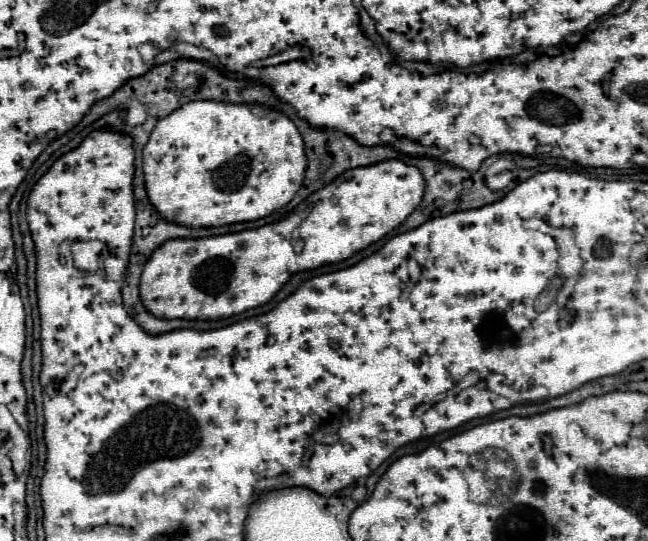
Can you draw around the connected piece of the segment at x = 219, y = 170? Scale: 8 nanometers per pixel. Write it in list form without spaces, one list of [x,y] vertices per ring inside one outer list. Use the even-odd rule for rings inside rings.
[[[191,101],[189,105],[175,109],[169,117],[163,117],[155,125],[147,145],[143,147],[143,177],[145,177],[145,189],[147,189],[147,197],[149,197],[151,205],[157,209],[157,213],[161,213],[161,217],[165,217],[165,221],[173,221],[173,223],[185,225],[185,227],[221,227],[221,225],[231,225],[231,223],[257,221],[257,219],[263,219],[267,215],[279,211],[281,207],[285,207],[293,199],[293,195],[301,187],[305,167],[307,167],[305,145],[303,145],[303,139],[301,139],[297,127],[283,113],[279,113],[279,111],[275,113],[275,111],[265,109],[261,105],[231,105],[231,103],[217,103],[217,101]]]

